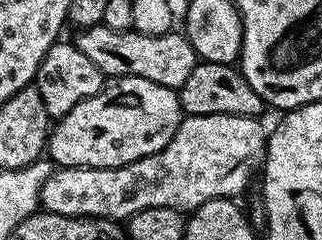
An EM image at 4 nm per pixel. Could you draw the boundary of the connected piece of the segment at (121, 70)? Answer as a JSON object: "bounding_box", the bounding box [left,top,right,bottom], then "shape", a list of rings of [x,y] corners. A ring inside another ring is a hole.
{"bounding_box":[74,25,197,91],"shape":[[[104,25],[91,26],[89,30],[80,30],[74,38],[74,44],[92,63],[109,79],[138,76],[142,80],[154,80],[154,84],[162,84],[166,88],[179,91],[182,84],[194,72],[197,64],[196,53],[190,40],[183,32],[169,32],[162,36],[146,36],[138,31],[111,30]]]}

